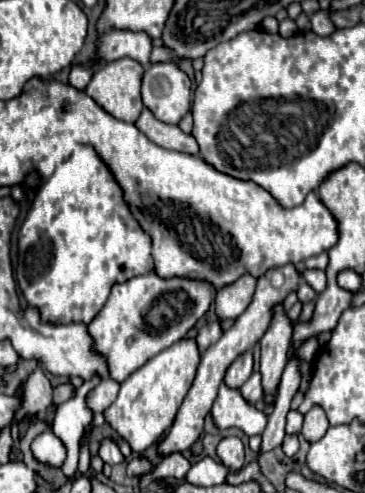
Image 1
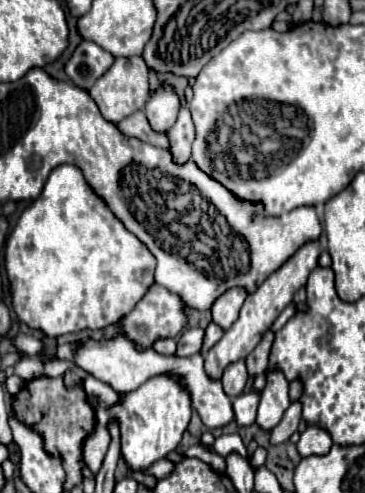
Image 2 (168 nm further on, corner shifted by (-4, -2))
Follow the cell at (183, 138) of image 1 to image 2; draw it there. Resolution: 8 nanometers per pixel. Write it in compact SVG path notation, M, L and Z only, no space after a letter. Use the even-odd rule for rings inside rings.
M136 110L134 114L126 116L122 122L116 124L118 130L124 134L124 136L134 136L142 142L148 142L152 146L160 146L160 148L166 148L166 134L154 134L154 130L150 130L150 124L146 122L146 116L144 112Z

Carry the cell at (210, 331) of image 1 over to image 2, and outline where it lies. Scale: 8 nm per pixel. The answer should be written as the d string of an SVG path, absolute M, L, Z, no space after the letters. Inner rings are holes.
M186 328L176 340L176 356L190 356L200 352L204 330L202 328Z

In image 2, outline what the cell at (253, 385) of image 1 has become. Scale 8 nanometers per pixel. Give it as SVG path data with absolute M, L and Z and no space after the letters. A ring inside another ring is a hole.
M244 392L240 394L234 402L232 402L232 410L234 410L234 422L244 428L254 424L256 420L256 408L258 408L258 400L260 396L256 392Z

